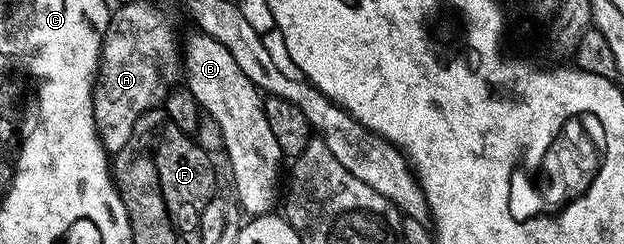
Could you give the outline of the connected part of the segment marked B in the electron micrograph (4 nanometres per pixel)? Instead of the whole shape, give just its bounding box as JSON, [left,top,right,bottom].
[184,32,284,217]

